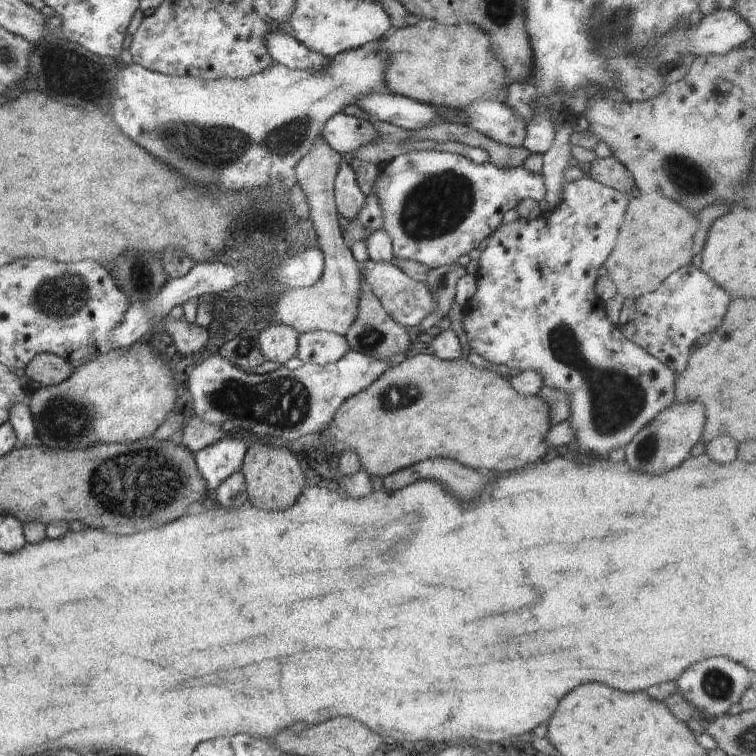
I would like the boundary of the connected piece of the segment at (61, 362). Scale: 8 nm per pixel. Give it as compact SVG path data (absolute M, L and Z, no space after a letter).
M37 354L25 368L25 375L38 382L42 387L64 382L75 368L63 358L55 354Z

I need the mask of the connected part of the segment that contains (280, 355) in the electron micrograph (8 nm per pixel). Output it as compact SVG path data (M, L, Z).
M268 324L260 331L259 344L266 360L286 364L298 352L298 333L286 324Z

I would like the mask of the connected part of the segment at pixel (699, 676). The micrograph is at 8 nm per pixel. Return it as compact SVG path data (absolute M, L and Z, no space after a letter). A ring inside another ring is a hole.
M726 656L708 658L698 664L692 664L678 678L680 692L692 704L696 704L696 708L708 719L728 713L730 706L740 702L742 695L750 686L750 671L746 670L740 662L734 662L732 658L726 658Z

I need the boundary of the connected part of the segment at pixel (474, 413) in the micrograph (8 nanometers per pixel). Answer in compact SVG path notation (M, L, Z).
M417 354L412 357L407 357L406 360L397 365L392 365L388 368L386 374L382 374L376 382L372 382L368 388L361 390L358 394L351 396L346 400L346 402L340 405L336 416L332 418L332 424L324 430L324 434L316 444L316 448L310 448L310 454L314 458L314 462L327 458L328 453L332 453L333 456L337 457L341 452L346 452L346 450L356 450L358 456L360 456L360 462L362 462L362 468L368 472L369 476L388 476L397 470L402 470L410 464L416 464L426 458L450 458L450 460L458 460L460 464L468 466L473 469L488 469L492 472L498 472L498 474L506 472L514 472L514 470L520 470L520 468L526 467L532 462L542 461L544 456L548 451L548 442L546 442L546 434L550 430L550 406L546 400L542 400L540 396L526 396L526 394L518 393L518 390L512 388L510 384L510 375L503 376L490 371L488 368L486 370L480 370L476 368L473 364L464 358L458 358L457 360L442 360L437 356L430 354Z

